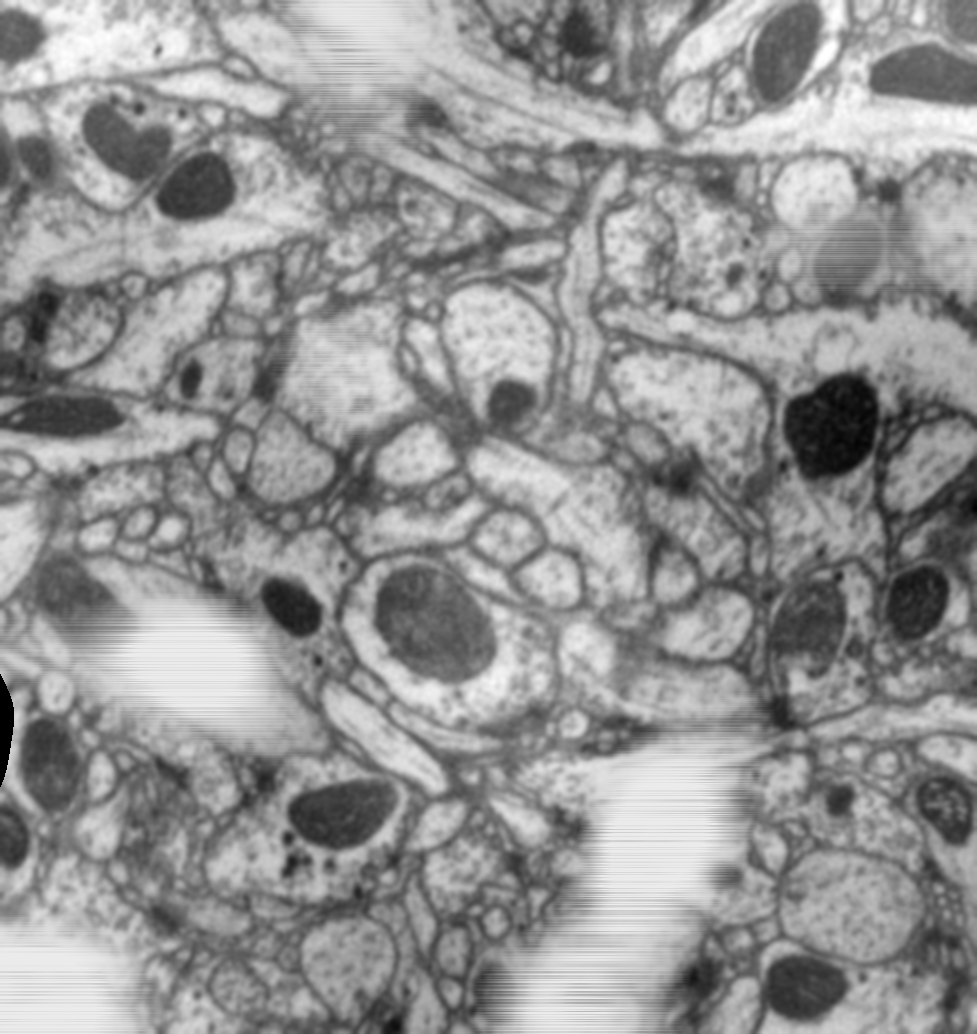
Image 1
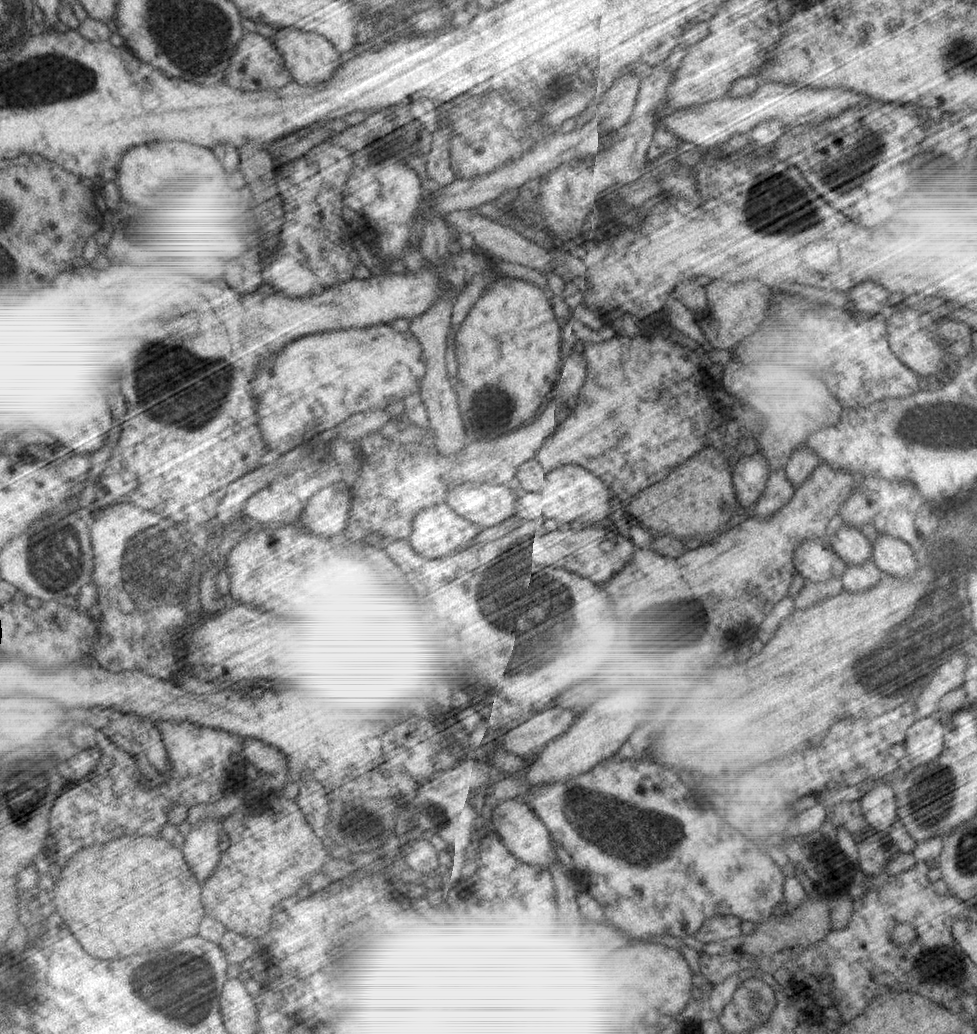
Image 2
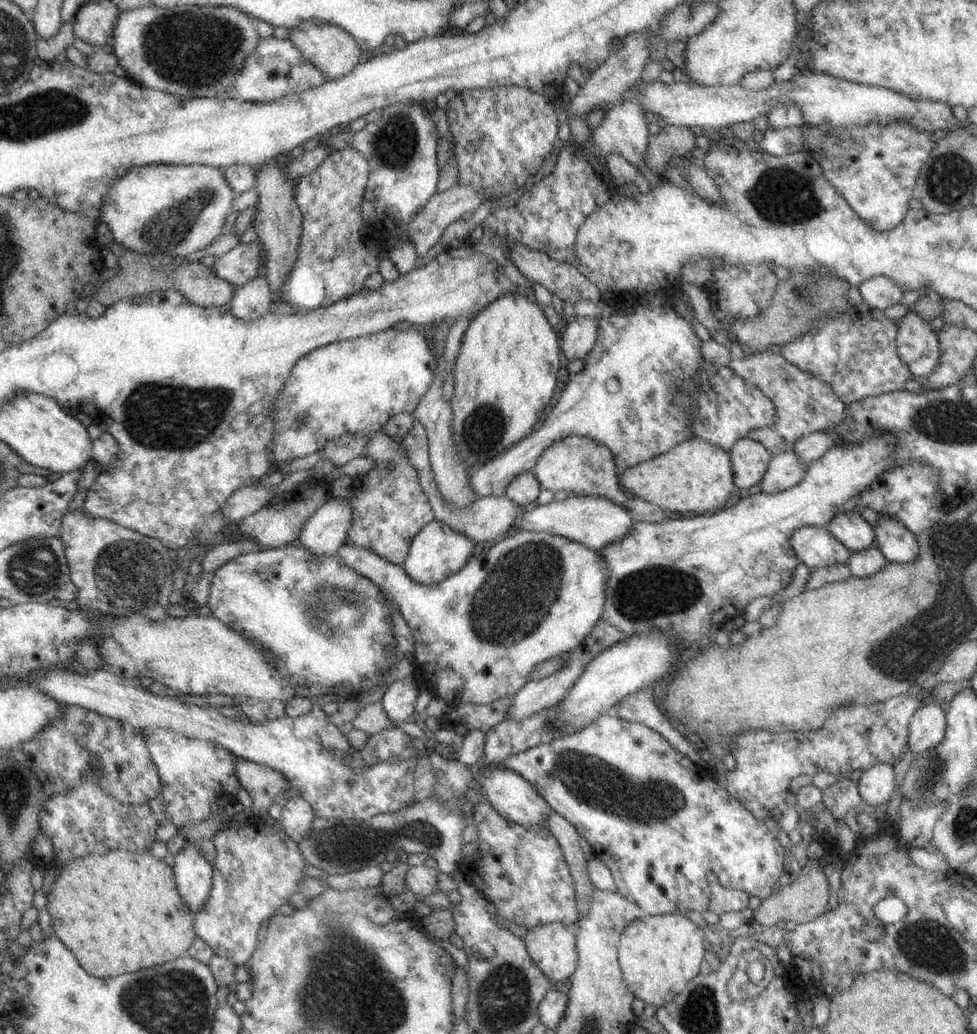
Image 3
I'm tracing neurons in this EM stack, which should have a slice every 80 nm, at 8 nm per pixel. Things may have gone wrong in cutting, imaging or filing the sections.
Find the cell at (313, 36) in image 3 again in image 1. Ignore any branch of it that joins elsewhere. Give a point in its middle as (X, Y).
(686, 108)

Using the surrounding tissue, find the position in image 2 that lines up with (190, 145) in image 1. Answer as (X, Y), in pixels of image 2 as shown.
(786, 167)

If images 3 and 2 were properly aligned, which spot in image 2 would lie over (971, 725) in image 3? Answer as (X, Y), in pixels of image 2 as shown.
(966, 741)

